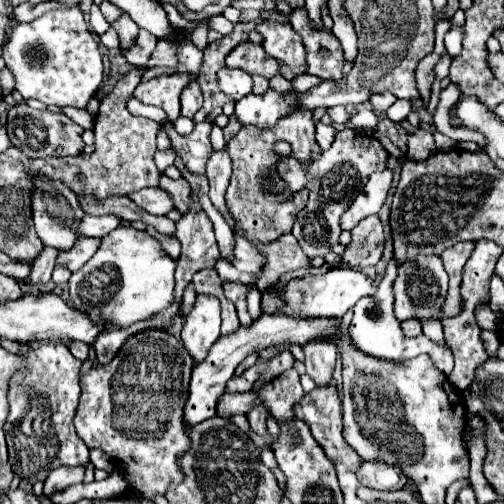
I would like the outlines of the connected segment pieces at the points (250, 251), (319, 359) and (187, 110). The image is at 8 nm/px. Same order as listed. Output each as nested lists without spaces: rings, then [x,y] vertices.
[[[236,240],[234,248],[234,260],[232,266],[236,266],[242,272],[260,272],[264,266],[264,258],[260,256],[260,250],[254,244],[248,244],[248,240]]]
[[[306,344],[306,374],[316,382],[316,386],[330,386],[332,372],[336,366],[336,344]]]
[[[194,80],[194,82],[184,90],[184,96],[182,96],[182,116],[194,118],[194,114],[196,114],[200,108],[202,108],[202,92],[200,92],[198,82]]]

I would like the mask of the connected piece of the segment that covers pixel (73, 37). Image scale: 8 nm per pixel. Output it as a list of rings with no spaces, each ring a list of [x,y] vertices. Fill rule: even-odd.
[[[78,6],[50,10],[28,24],[14,26],[8,32],[6,42],[2,46],[2,58],[6,62],[6,68],[14,74],[16,90],[22,94],[24,100],[36,98],[44,104],[86,108],[88,100],[102,84],[102,56],[100,56],[100,50],[98,50],[98,44],[96,44],[92,32],[88,30],[84,14]]]

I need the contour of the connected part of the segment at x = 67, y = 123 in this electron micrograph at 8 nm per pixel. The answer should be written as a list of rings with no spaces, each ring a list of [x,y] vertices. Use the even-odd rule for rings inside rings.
[[[14,106],[8,110],[8,122],[6,122],[8,138],[12,146],[16,146],[24,156],[28,158],[48,158],[48,156],[78,156],[84,150],[82,132],[84,128],[72,122],[64,114],[54,114],[48,110],[34,110],[30,106]]]

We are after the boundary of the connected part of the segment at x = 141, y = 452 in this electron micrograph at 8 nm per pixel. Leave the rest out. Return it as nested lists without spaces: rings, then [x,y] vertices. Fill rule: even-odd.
[[[146,330],[132,336],[118,352],[118,356],[106,366],[92,366],[86,376],[82,376],[80,386],[80,406],[74,416],[74,426],[78,436],[90,446],[106,452],[114,462],[122,464],[126,470],[126,480],[136,496],[154,498],[154,494],[164,494],[168,484],[180,482],[182,472],[178,458],[188,450],[188,428],[182,422],[184,398],[188,398],[188,384],[192,374],[192,358],[184,352],[184,344],[168,332]]]

